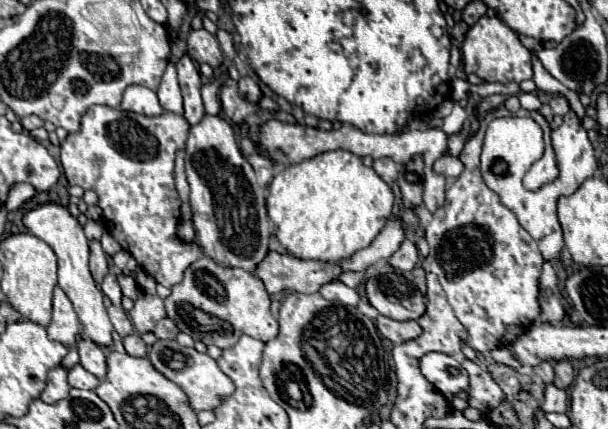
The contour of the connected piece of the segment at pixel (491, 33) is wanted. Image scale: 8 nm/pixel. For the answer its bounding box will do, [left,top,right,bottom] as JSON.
[462,17,532,83]

